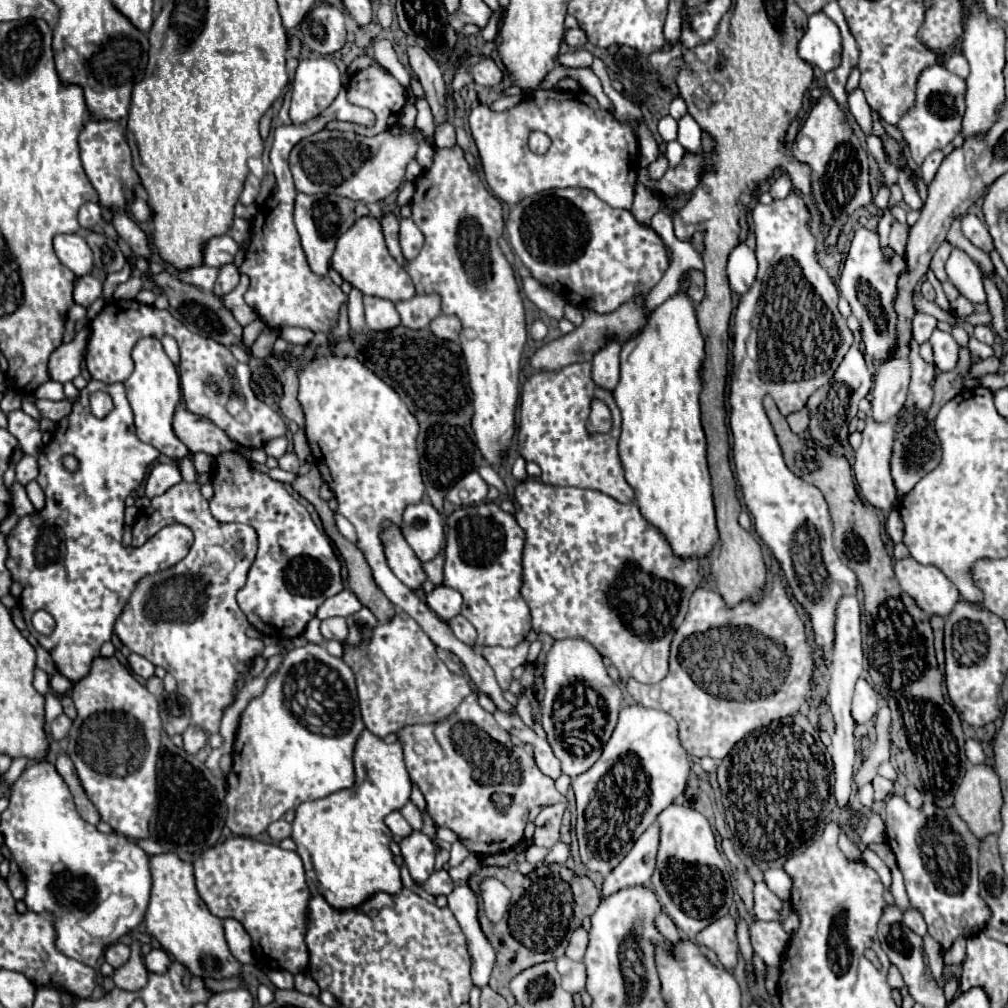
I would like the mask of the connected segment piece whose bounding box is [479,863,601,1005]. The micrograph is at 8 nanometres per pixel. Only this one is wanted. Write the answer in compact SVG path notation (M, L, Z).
M543 865L525 879L529 885L519 887L519 891L523 889L521 897L511 905L507 915L497 925L485 917L483 909L479 911L481 929L497 953L497 963L493 967L489 987L503 995L509 1005L515 1005L515 997L509 993L509 981L531 965L565 955L571 929L581 927L583 917L593 915L601 903L597 887L585 877L583 887L575 887L575 875L565 865Z

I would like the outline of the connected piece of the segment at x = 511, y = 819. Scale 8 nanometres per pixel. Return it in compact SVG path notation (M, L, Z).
M471 693L447 719L431 725L407 725L397 731L403 745L405 765L411 781L419 787L427 801L427 813L437 827L451 829L467 851L477 855L495 855L513 849L523 841L527 815L535 805L555 805L565 797L555 789L555 781L539 771L527 747L515 747L509 733L497 725L491 713L477 703L477 693Z

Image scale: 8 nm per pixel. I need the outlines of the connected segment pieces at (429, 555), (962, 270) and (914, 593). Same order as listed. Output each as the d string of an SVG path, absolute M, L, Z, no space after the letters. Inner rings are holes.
M419 501L405 509L401 533L421 563L431 561L445 539L441 515L429 501Z
M957 247L951 251L951 257L947 259L947 275L949 281L959 289L959 293L965 295L973 305L987 301L981 283L981 269L965 251Z
M913 557L895 563L895 577L927 615L947 617L959 599L957 587L937 567L921 565Z

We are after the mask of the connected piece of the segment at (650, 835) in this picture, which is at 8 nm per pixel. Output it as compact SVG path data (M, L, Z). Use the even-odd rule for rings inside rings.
M651 825L633 845L629 855L605 877L603 897L609 897L621 889L649 883L655 871L655 857L659 849L659 825Z

